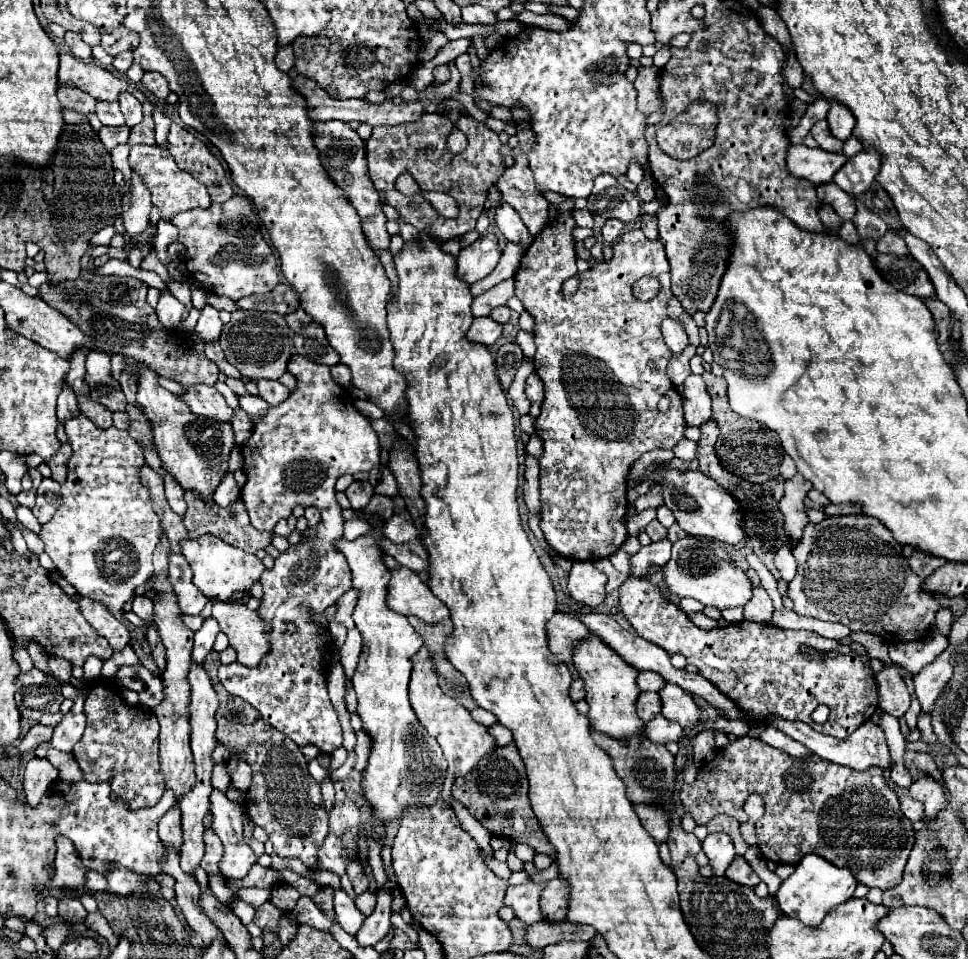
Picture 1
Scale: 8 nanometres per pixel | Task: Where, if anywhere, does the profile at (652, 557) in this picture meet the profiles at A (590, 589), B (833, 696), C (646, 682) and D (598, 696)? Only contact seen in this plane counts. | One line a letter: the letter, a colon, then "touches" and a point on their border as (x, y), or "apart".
A: apart
B: touches (638, 576)
C: apart
D: apart

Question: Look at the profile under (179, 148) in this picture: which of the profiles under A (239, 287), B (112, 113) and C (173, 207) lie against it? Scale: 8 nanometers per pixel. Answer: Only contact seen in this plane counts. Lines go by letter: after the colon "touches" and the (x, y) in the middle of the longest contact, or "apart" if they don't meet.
A: touches (223, 201)
B: apart
C: touches (189, 173)

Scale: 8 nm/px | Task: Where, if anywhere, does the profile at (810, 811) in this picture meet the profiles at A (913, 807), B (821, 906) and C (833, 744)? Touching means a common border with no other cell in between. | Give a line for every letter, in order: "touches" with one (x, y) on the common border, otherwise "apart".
A: touches (903, 813)
B: touches (831, 862)
C: touches (845, 765)

